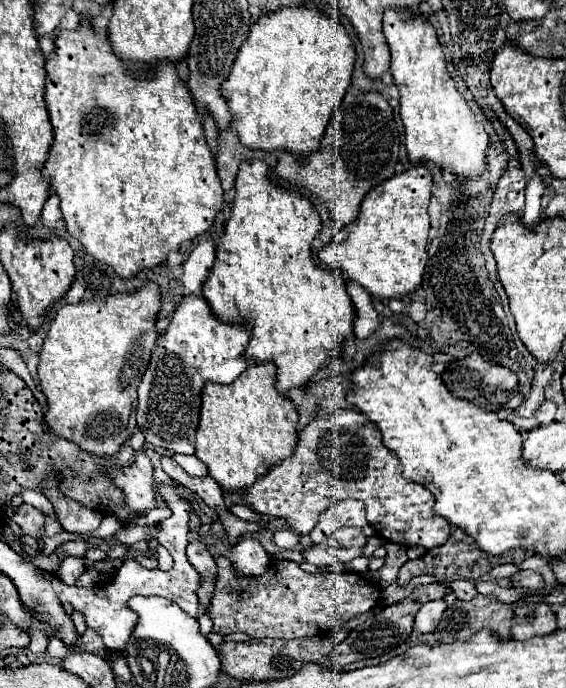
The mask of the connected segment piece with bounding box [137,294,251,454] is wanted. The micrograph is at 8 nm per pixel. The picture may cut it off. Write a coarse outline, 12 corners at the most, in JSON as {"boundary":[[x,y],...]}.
{"boundary":[[189,294],[137,394],[151,446],[195,452],[205,382],[231,384],[249,326]]}

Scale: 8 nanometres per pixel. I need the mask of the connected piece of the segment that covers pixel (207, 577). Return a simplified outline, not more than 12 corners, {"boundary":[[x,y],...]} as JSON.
{"boundary":[[201,536],[187,546],[187,560],[203,576],[197,592],[209,608],[217,566]]}

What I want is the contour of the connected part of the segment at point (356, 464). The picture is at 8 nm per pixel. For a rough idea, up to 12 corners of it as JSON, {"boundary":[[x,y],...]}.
{"boundary":[[365,414],[311,420],[243,496],[301,536],[347,498],[401,546],[451,524]]}

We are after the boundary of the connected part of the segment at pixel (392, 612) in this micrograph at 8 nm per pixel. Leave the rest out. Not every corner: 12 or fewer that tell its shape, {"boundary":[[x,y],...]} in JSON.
{"boundary":[[465,580],[419,586],[335,644],[333,668],[405,644],[419,606],[477,596]]}

